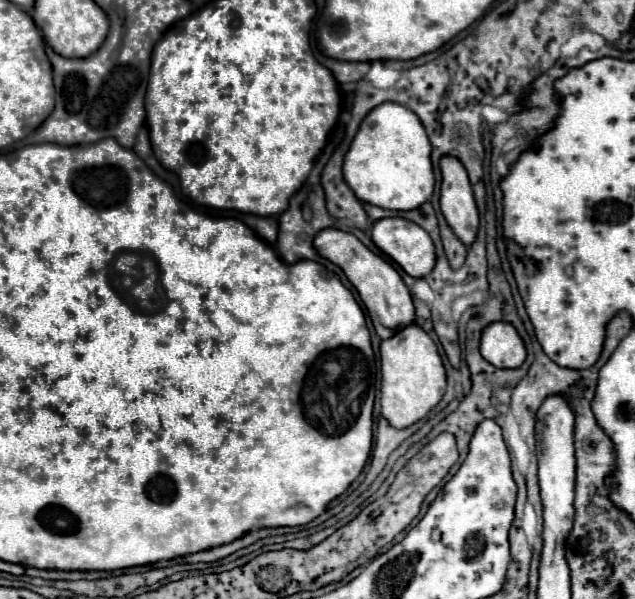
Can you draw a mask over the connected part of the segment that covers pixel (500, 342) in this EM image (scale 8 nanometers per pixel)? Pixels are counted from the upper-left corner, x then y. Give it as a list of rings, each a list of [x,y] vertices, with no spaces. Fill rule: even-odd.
[[[504,321],[490,323],[482,329],[480,351],[482,357],[494,367],[514,369],[520,367],[526,359],[526,349],[520,335],[510,323]]]

